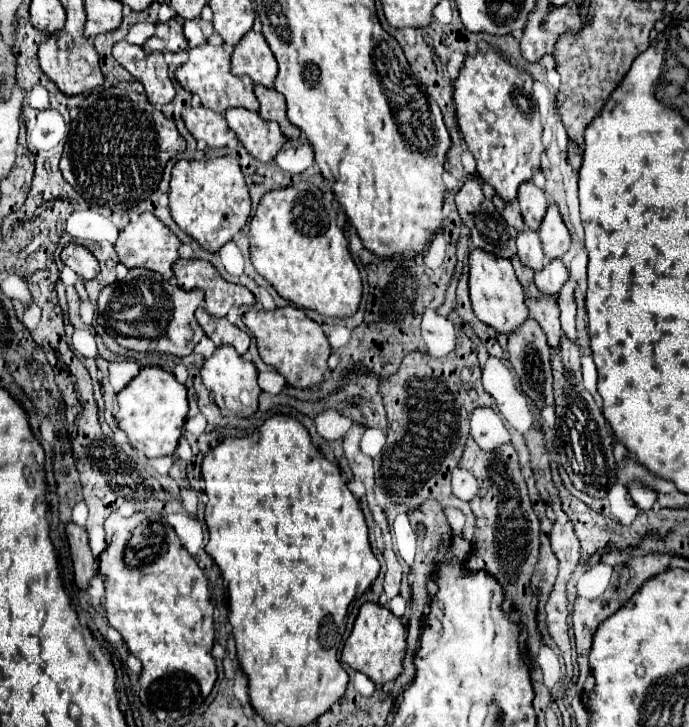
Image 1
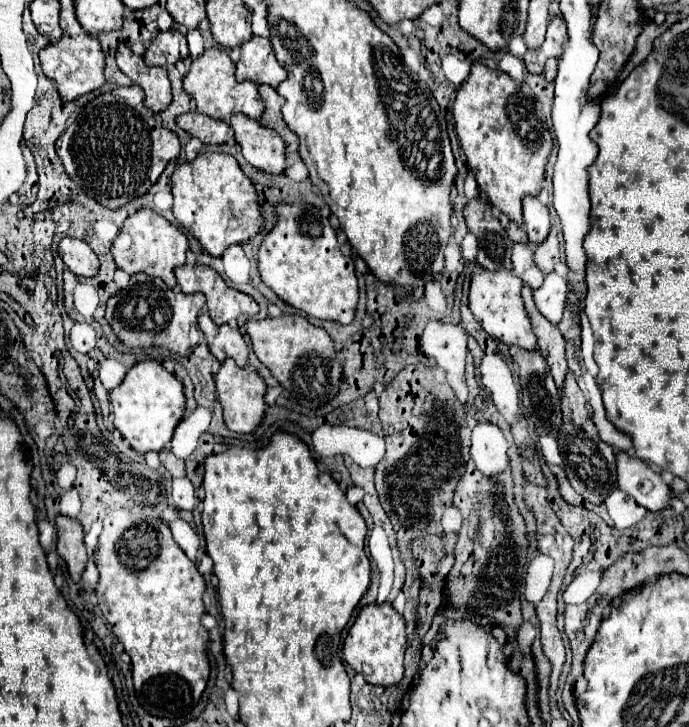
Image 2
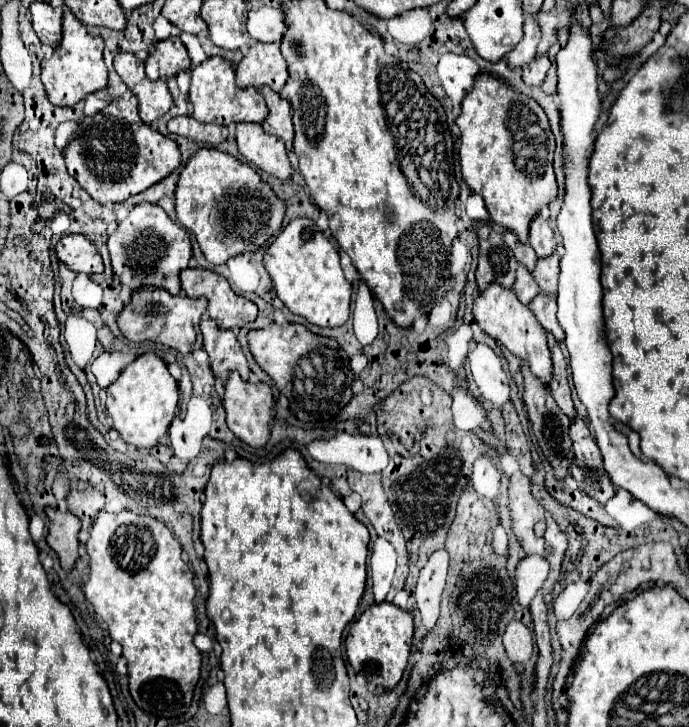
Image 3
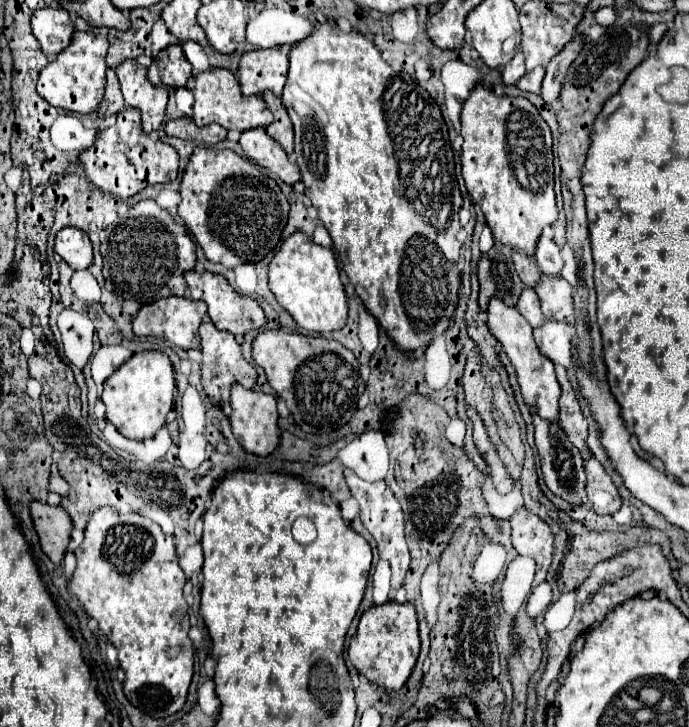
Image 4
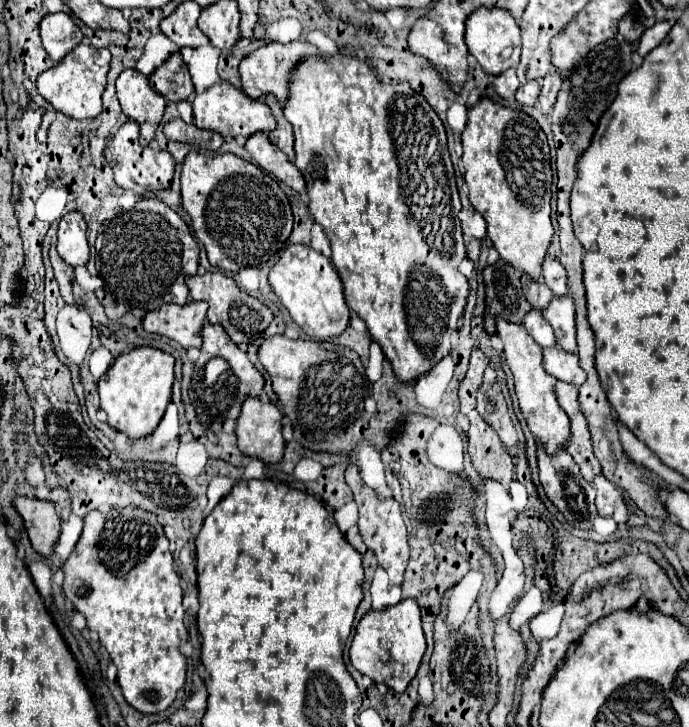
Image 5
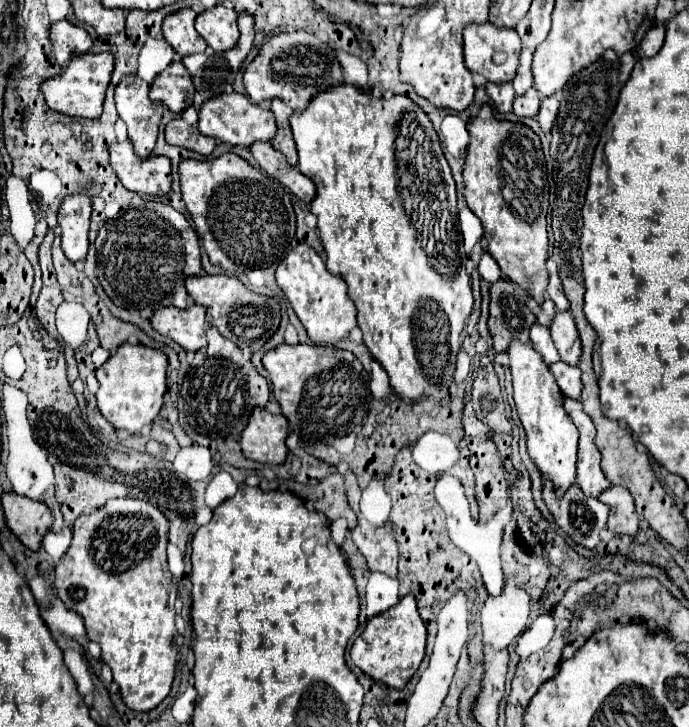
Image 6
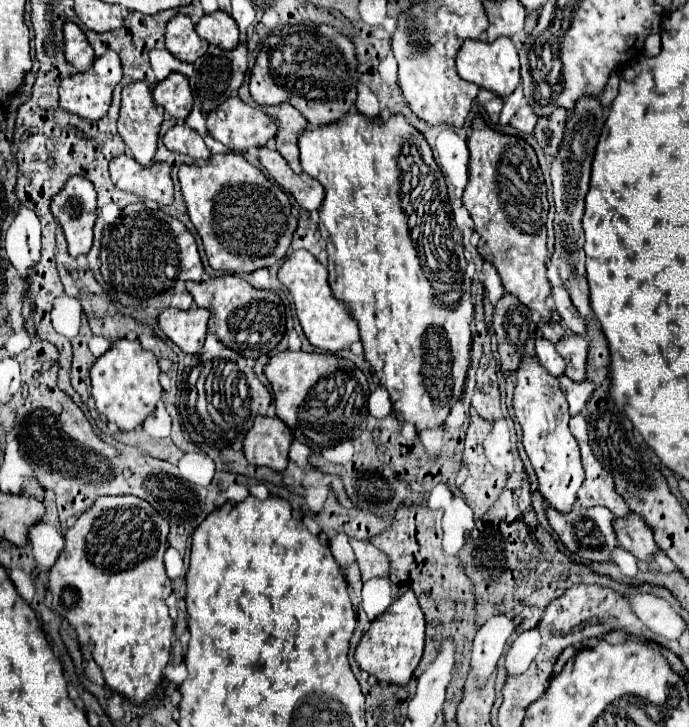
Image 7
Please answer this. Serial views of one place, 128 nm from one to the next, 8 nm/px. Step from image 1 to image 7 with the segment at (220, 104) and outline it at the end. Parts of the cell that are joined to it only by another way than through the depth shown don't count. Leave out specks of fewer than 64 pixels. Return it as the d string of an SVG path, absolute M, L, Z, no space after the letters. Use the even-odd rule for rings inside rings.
M228 98L216 112L206 116L206 124L210 136L232 152L244 152L250 146L260 148L276 134L276 122L240 98Z

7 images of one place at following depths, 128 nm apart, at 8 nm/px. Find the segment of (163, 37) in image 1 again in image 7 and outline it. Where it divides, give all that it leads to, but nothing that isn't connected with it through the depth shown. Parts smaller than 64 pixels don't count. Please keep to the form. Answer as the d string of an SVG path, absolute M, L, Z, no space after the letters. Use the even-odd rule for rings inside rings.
M170 74L152 90L154 102L162 106L174 120L186 120L192 110L192 90L184 74Z

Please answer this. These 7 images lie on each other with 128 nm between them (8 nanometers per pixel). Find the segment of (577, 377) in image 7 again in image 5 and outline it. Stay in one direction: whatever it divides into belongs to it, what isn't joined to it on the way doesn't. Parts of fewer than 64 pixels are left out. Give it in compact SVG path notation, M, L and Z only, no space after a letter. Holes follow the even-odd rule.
M570 296L554 298L542 312L556 334L556 342L566 352L576 352L576 328L574 328L574 302Z

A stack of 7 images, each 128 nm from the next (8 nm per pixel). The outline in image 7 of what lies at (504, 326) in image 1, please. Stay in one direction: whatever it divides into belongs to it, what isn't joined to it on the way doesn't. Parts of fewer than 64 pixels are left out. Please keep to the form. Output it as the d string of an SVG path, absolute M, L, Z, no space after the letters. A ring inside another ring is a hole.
M524 358L516 372L514 414L522 428L524 450L538 476L538 492L552 508L568 514L576 502L576 492L584 482L584 468L580 462L578 442L568 430L568 402L560 392L558 378L548 376L536 358Z

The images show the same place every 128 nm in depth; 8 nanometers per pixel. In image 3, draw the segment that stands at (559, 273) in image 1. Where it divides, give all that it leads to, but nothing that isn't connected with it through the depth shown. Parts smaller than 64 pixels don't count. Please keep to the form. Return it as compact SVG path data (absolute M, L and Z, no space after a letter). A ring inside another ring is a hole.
M538 294L532 304L528 306L532 310L532 314L536 316L538 324L550 332L558 344L564 342L564 332L556 320L556 298L554 296L546 296L546 294Z

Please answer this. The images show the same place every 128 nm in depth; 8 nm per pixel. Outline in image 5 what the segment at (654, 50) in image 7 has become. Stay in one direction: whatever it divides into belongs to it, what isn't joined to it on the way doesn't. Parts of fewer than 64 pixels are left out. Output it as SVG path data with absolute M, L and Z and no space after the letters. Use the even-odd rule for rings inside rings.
M668 20L656 22L654 26L646 28L644 34L642 34L642 38L640 38L640 44L638 44L638 54L646 56L650 50L654 50L666 38L666 34L670 32L670 28L672 28L672 24Z

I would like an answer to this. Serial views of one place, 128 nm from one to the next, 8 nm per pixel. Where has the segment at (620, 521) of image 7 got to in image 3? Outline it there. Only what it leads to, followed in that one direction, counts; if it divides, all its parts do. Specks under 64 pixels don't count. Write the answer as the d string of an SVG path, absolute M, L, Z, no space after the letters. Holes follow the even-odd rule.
M574 420L574 424L570 426L570 438L574 442L576 454L574 464L570 466L572 478L590 498L598 500L600 504L606 504L616 494L616 488L604 470L600 450L584 420Z

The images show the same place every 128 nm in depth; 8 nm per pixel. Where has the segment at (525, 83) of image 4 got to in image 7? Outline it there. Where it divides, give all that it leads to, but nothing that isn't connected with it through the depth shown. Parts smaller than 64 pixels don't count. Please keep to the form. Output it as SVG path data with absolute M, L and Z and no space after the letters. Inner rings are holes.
M524 104L518 112L516 112L516 116L512 118L512 122L510 122L510 126L514 128L514 130L518 130L520 134L532 134L534 132L534 126L536 126L536 114L532 112L532 108L528 106L528 104Z

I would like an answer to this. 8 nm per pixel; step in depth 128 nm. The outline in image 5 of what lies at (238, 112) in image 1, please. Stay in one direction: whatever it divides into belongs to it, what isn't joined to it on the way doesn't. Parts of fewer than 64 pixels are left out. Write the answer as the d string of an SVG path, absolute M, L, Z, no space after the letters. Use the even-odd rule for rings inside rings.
M256 132L254 136L250 136L246 140L246 150L252 154L252 158L258 162L258 166L262 166L268 174L276 176L278 180L282 180L286 186L290 186L298 194L306 192L306 182L304 182L304 176L300 174L300 170L284 156L284 152L280 148L276 148L268 140L268 136L264 132Z

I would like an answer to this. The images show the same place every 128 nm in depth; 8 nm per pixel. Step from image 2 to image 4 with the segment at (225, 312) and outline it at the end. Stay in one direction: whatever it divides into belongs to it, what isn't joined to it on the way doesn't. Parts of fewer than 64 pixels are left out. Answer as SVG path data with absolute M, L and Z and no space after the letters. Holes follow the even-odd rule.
M190 270L190 272L184 272L184 280L188 284L188 290L190 290L190 298L192 300L204 300L208 304L208 316L210 320L214 322L216 328L220 330L226 330L230 334L246 334L250 330L258 330L266 324L266 314L264 310L258 306L256 300L252 298L246 298L246 296L240 296L224 276L220 274L212 274L212 272L196 272L196 270Z

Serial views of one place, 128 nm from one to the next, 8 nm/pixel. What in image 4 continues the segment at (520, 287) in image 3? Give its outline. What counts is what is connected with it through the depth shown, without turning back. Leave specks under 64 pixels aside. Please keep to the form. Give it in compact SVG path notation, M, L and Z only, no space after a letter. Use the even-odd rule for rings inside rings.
M526 288L526 290L522 292L522 296L520 296L520 300L518 300L516 308L518 308L518 310L520 310L520 314L530 322L530 326L532 326L532 328L538 328L540 324L544 324L544 322L546 322L546 318L544 318L544 316L542 316L542 312L540 312L538 296L536 296L536 292L534 292L534 290L530 290L530 288Z

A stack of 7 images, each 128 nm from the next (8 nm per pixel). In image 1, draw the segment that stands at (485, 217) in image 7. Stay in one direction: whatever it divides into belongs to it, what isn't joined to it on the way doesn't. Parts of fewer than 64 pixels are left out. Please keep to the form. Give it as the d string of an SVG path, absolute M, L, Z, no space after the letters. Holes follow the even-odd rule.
M488 48L486 54L478 52L474 58L466 56L464 68L454 82L454 106L456 106L456 122L462 132L462 138L468 144L468 150L474 154L478 164L478 176L482 182L490 184L496 194L504 202L514 202L520 184L530 182L534 170L540 168L542 156L542 122L538 112L538 102L532 94L532 78L520 68L512 66L504 60L504 56L496 48Z

